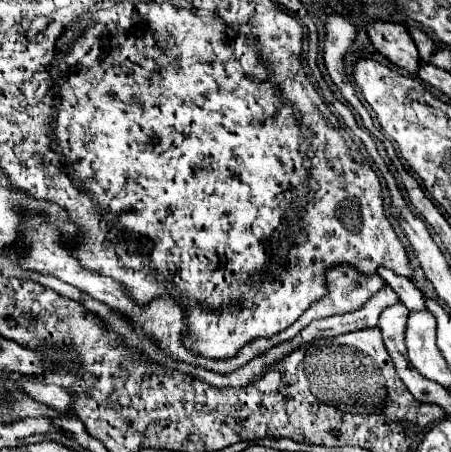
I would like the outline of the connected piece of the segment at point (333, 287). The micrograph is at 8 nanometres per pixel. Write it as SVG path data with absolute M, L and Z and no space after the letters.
M337 265L337 267L327 269L327 273L325 273L325 287L327 287L327 293L325 293L321 299L317 299L315 305L311 305L311 307L309 307L291 327L287 327L285 331L279 331L279 333L275 333L273 337L267 337L267 339L265 339L265 337L255 339L253 345L251 345L253 357L255 357L257 353L261 353L261 351L273 347L273 345L279 345L279 343L283 343L283 341L291 341L305 325L309 325L309 323L315 321L315 319L329 317L329 315L337 315L337 313L349 313L349 311L353 311L353 309L359 309L359 307L361 307L373 293L377 293L383 285L385 285L385 281L383 281L377 273L373 273L373 275L363 275L363 273L359 273L359 271L357 271L355 267L351 267L351 265Z

